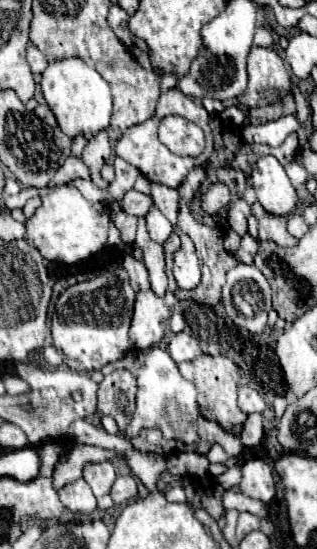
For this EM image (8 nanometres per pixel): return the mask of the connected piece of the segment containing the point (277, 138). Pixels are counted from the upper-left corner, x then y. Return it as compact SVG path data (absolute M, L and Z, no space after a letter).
M285 116L261 126L245 124L243 126L243 138L245 142L259 142L259 144L269 144L269 146L279 146L291 132L297 132L299 122L296 116Z

